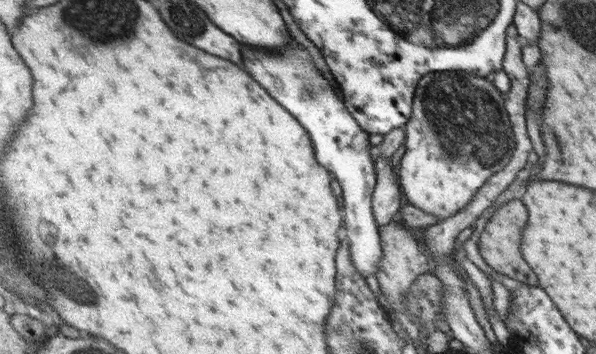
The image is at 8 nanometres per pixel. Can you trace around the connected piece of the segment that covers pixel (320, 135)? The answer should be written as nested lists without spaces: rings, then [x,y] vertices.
[[[293,39],[287,50],[278,53],[243,44],[242,48],[247,70],[259,84],[273,92],[273,96],[277,96],[277,100],[281,100],[281,104],[289,109],[297,120],[300,120],[312,138],[317,160],[329,169],[333,178],[342,186],[344,196],[341,201],[345,224],[343,232],[350,242],[353,262],[365,278],[369,274],[376,276],[376,272],[380,270],[383,249],[373,209],[373,195],[378,176],[369,132],[364,131],[352,112],[349,112],[343,97],[337,96],[333,84],[313,64],[311,52],[301,42]]]

